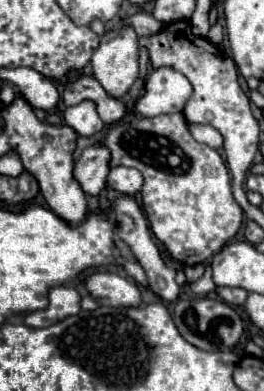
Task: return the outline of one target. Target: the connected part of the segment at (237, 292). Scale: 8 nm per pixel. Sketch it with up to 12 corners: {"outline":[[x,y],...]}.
{"outline":[[215,287],[229,305],[243,305],[247,291],[239,287]]}

